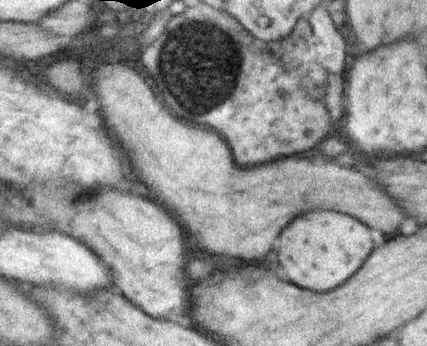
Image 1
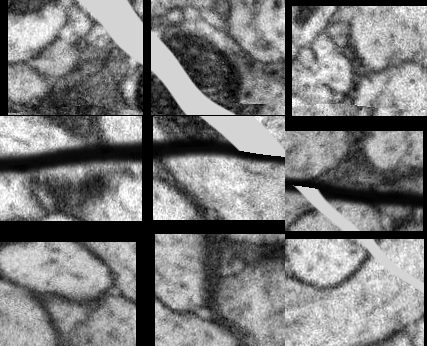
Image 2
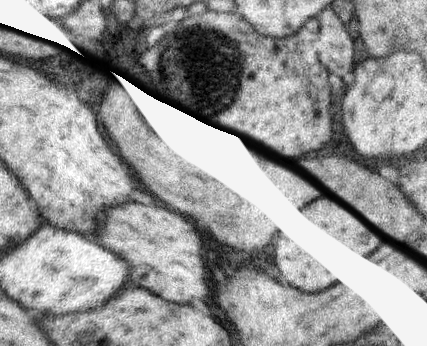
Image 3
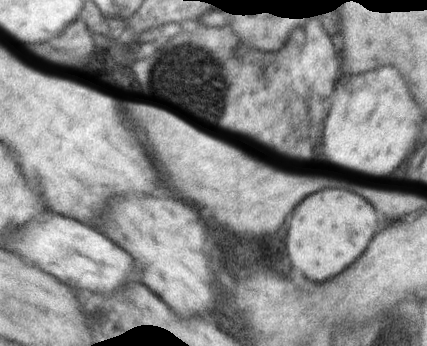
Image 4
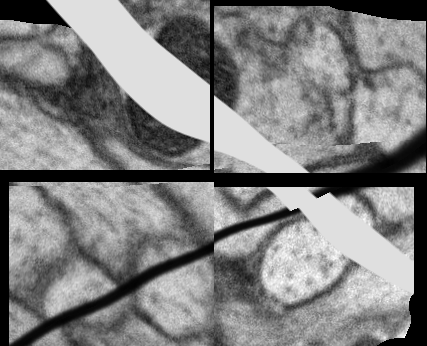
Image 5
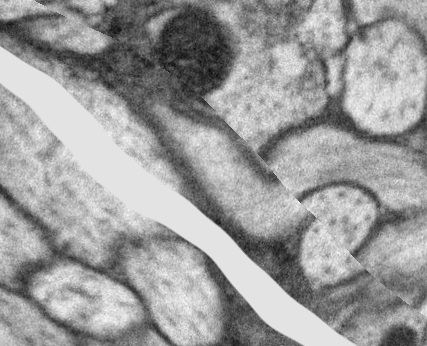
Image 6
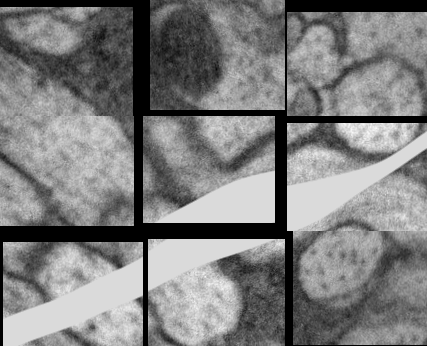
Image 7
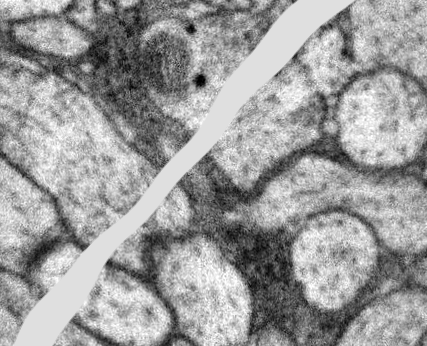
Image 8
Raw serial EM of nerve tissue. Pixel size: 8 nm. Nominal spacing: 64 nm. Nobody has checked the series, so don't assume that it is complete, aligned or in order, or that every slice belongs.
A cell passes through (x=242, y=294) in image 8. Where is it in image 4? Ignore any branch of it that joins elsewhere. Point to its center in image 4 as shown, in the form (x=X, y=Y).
(x=163, y=235)

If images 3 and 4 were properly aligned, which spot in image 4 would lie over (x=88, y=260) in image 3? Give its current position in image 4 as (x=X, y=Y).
(x=90, y=244)

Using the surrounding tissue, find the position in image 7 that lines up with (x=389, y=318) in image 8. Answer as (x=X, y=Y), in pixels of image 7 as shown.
(x=393, y=326)

